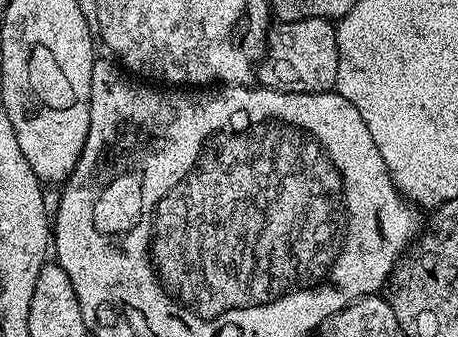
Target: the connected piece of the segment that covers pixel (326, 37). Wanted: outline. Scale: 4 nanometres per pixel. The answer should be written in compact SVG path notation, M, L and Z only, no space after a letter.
M329 19L276 22L267 32L267 54L257 68L262 86L281 93L321 93L335 85L339 50L335 44L336 24Z

